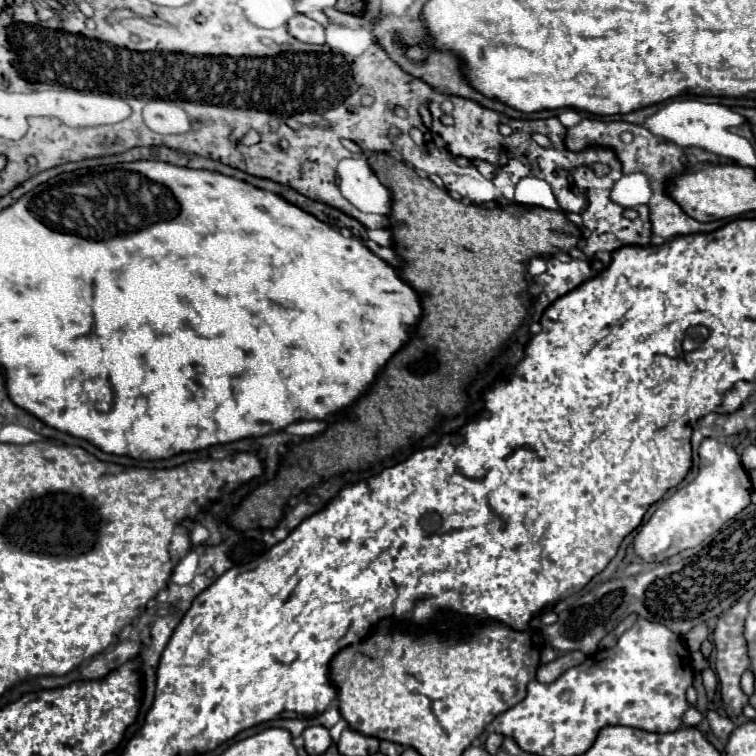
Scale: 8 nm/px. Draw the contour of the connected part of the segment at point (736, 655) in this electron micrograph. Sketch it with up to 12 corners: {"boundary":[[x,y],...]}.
{"boundary":[[738,600],[714,628],[714,670],[728,716],[748,696],[740,676],[748,668],[742,636],[748,604]]}

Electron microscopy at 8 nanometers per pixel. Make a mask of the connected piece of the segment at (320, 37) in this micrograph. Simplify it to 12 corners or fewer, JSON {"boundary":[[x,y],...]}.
{"boundary":[[304,14],[288,20],[300,42],[324,44],[324,26]]}

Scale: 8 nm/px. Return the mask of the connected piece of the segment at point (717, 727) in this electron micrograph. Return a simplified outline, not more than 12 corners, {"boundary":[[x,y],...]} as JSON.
{"boundary":[[708,712],[714,736],[726,740],[734,730],[728,716]]}

